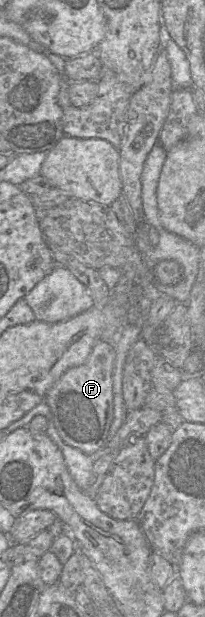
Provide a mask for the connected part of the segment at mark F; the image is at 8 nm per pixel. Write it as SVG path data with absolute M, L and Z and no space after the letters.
M97 341L87 360L67 370L48 390L45 402L50 407L53 422L61 439L69 446L92 455L104 449L109 441L110 428L114 419L113 371L115 349L105 341Z

